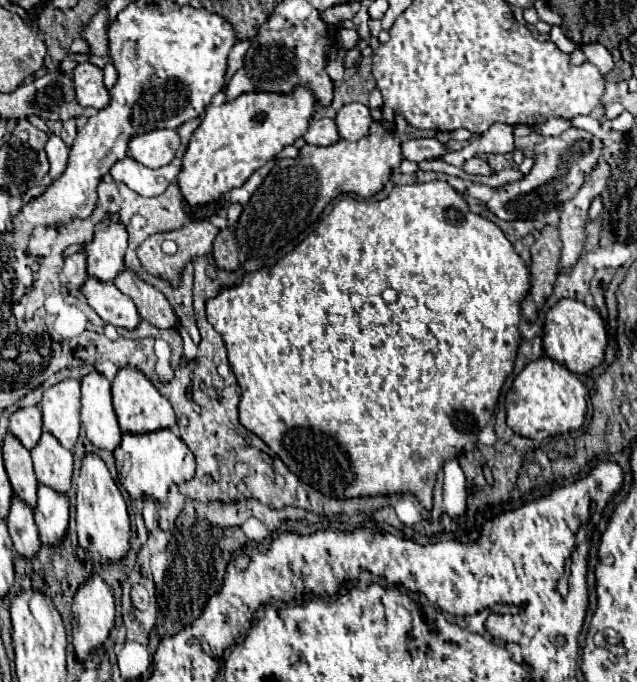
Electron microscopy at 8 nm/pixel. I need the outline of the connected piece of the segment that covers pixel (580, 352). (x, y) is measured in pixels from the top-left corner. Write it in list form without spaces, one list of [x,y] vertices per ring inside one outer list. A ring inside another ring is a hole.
[[[561,299],[549,309],[543,325],[543,351],[549,359],[561,363],[573,373],[583,375],[601,363],[605,345],[605,325],[593,307],[587,307],[585,303],[575,299]]]

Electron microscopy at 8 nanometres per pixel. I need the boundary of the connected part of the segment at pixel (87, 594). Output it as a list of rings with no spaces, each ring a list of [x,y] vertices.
[[[93,571],[91,577],[75,591],[71,603],[71,617],[73,617],[73,647],[79,661],[85,661],[91,651],[95,651],[113,629],[115,623],[115,597],[111,587],[103,581],[103,577]]]

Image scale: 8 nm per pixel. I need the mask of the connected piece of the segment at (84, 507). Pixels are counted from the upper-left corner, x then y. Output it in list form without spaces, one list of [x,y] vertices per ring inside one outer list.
[[[87,453],[81,463],[77,477],[77,535],[81,547],[87,549],[87,555],[97,561],[117,561],[129,551],[129,515],[127,505],[117,489],[107,465],[99,455]]]

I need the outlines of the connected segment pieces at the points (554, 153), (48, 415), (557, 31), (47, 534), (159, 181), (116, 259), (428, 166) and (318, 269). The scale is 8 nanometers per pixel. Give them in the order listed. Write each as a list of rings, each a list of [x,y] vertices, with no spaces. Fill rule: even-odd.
[[[569,127],[557,137],[547,137],[535,147],[535,167],[529,173],[529,179],[521,179],[509,185],[503,185],[493,191],[487,207],[503,221],[517,221],[517,219],[537,219],[541,221],[543,215],[563,201],[571,199],[575,191],[583,185],[591,169],[595,167],[601,153],[601,141],[597,141],[591,133]]]
[[[73,377],[59,381],[43,393],[43,429],[55,435],[65,449],[73,449],[79,437],[79,407],[79,381]]]
[[[555,25],[555,27],[551,29],[551,33],[549,33],[549,35],[551,35],[551,41],[553,41],[561,51],[565,51],[565,53],[575,51],[575,47],[577,47],[577,45],[575,45],[573,41],[569,41],[569,39],[563,35],[561,27],[557,27],[557,25]]]
[[[39,485],[39,499],[35,505],[35,523],[43,543],[59,545],[69,525],[69,501],[65,493],[53,491],[53,487]]]
[[[125,157],[117,161],[109,173],[115,181],[125,183],[129,189],[143,197],[157,197],[161,195],[171,183],[177,181],[177,175],[181,171],[181,165],[165,165],[159,169],[149,169],[141,163],[137,163],[133,157]]]
[[[113,215],[95,227],[93,241],[87,245],[87,273],[101,279],[113,281],[123,269],[123,257],[127,251],[127,231]]]
[[[431,159],[431,161],[421,161],[419,163],[419,169],[421,171],[435,171],[435,173],[447,173],[447,175],[455,175],[455,177],[461,177],[461,179],[469,179],[469,175],[455,167],[455,165],[449,165],[445,163],[443,159]]]
[[[431,181],[397,185],[389,197],[381,201],[343,197],[333,207],[333,211],[319,221],[317,229],[291,253],[281,257],[273,267],[245,273],[241,283],[223,287],[217,297],[211,297],[206,302],[206,315],[209,323],[225,341],[229,365],[241,387],[241,425],[261,437],[289,467],[289,471],[293,471],[303,483],[319,489],[329,497],[343,499],[409,491],[423,503],[425,509],[431,509],[437,471],[447,459],[457,457],[465,445],[475,443],[479,431],[491,421],[495,413],[503,381],[513,371],[521,339],[521,301],[527,291],[529,271],[523,259],[515,253],[513,245],[507,241],[505,233],[489,219],[473,215],[467,201],[447,181]],[[387,287],[397,291],[397,301],[393,305],[385,303],[381,297]]]

